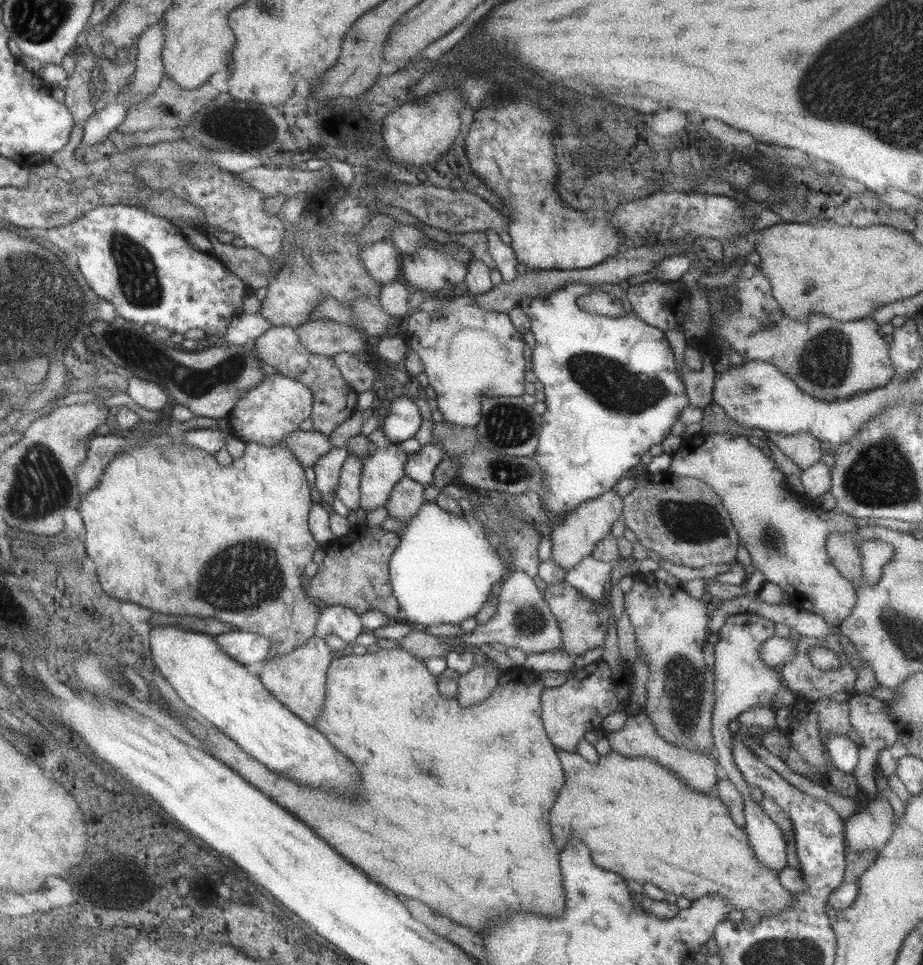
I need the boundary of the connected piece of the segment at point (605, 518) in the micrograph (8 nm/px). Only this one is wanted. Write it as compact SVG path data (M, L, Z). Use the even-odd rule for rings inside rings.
M609 489L599 496L582 501L575 509L569 511L565 517L566 520L563 520L559 526L552 528L552 533L549 536L551 542L550 558L563 571L567 571L577 565L583 557L589 556L595 543L610 533L613 524L622 517L622 502L621 496L617 495L613 489Z

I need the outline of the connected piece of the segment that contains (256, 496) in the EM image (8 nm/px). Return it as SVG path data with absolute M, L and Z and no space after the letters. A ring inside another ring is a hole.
M140 426L136 428L141 433L137 444L124 452L115 454L115 457L107 463L97 485L85 493L78 506L85 530L84 551L87 552L88 558L92 560L95 567L96 580L100 584L100 590L110 597L118 598L119 601L132 602L143 608L149 608L155 613L189 614L189 616L201 616L201 618L211 616L211 618L217 618L217 620L231 625L231 630L251 631L269 637L271 648L265 659L287 654L313 636L320 608L315 606L311 602L311 598L303 592L303 584L299 576L304 575L305 565L311 561L313 553L318 549L318 544L308 530L308 514L313 502L309 483L303 473L305 468L301 467L301 463L295 459L292 451L281 444L268 447L244 441L243 456L233 459L229 465L219 465L213 455L199 448L190 448L183 442L177 443L169 440L169 446L159 448L151 443L151 440L155 438L155 431L144 432ZM243 540L245 540L245 574L243 574L243 552L241 552Z

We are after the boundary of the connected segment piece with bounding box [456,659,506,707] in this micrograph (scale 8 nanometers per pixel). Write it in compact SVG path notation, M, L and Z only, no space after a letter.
M495 660L475 665L456 679L456 699L463 707L473 706L487 698L497 684L497 679L506 667L500 667Z

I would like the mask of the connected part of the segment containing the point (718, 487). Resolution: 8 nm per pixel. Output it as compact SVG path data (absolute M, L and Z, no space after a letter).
M709 432L689 435L682 438L679 448L671 456L671 465L668 468L671 474L695 477L717 493L728 512L740 544L745 547L752 566L763 574L764 580L777 584L789 596L793 594L803 602L811 602L813 607L807 610L822 616L827 624L839 626L855 605L855 585L843 578L831 564L826 555L825 540L831 533L855 533L858 530L855 518L836 509L825 511L816 504L816 500L793 491L784 479L784 472L777 468L766 451L756 448L742 435Z

